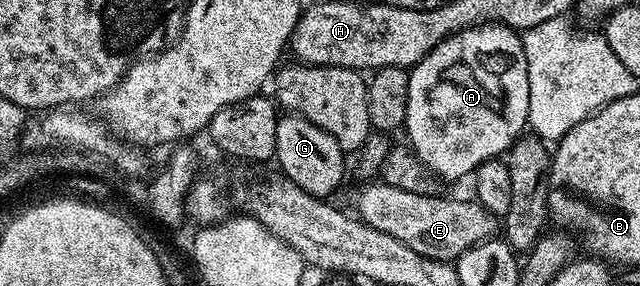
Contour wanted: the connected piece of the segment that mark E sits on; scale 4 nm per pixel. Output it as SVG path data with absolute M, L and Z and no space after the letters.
M376 182L357 195L356 214L361 222L379 229L379 233L391 233L395 241L403 241L403 245L415 249L415 253L423 257L456 261L467 249L498 234L498 216L472 198L441 199L437 195L407 193L407 189L395 189L395 185Z

